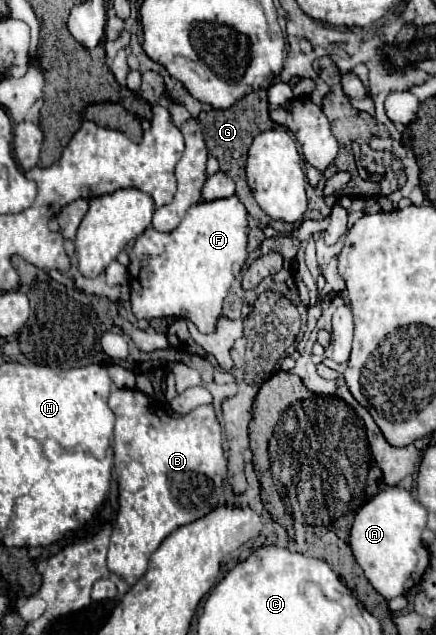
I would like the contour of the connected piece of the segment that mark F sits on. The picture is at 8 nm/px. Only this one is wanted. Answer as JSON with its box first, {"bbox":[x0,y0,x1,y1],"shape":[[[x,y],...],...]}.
{"bbox":[128,196,246,334],"shape":[[[236,196],[226,200],[196,202],[188,208],[176,230],[146,230],[136,240],[136,246],[132,246],[128,254],[128,274],[132,280],[132,262],[136,262],[136,282],[140,284],[140,294],[148,294],[150,304],[154,304],[148,308],[148,314],[156,314],[158,318],[184,318],[194,322],[202,334],[212,334],[222,316],[222,302],[246,262],[246,244],[246,208]]]}

